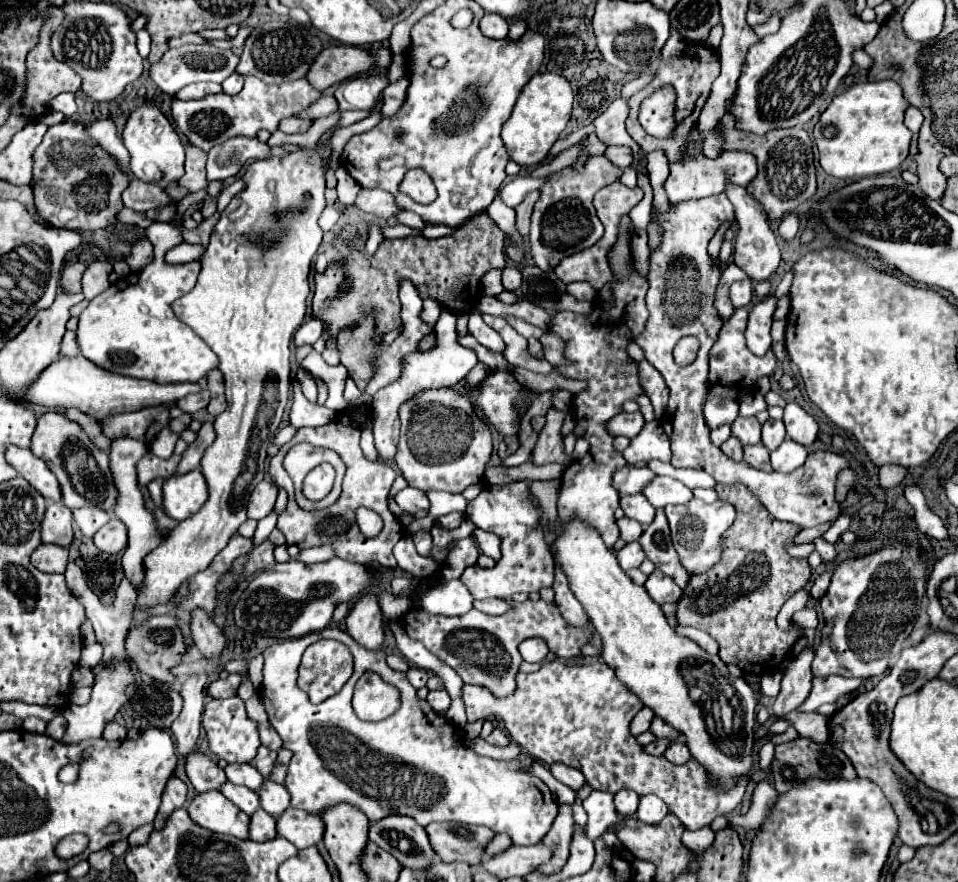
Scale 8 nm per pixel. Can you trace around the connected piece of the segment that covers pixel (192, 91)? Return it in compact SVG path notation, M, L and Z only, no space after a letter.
M193 83L193 85L183 87L175 97L177 99L201 99L209 93L219 93L219 91L221 91L221 85L217 83Z

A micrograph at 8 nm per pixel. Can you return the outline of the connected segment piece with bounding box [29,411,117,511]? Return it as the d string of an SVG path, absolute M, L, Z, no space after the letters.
M47 411L37 419L37 429L29 447L37 457L49 463L49 469L55 473L57 481L61 483L63 503L69 509L95 505L105 511L113 509L117 499L117 491L113 485L111 469L109 469L109 455L93 445L87 433L79 427L77 421L71 421L65 413Z

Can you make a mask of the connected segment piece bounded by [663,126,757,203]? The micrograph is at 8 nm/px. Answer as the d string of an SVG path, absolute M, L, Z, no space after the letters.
M695 126L691 133L691 143L685 147L685 163L677 163L671 167L671 173L663 185L671 203L679 203L685 199L697 199L703 195L717 195L725 191L725 179L729 177L735 185L747 185L757 175L757 159L745 151L725 151L719 159L709 159L703 155L700 133Z

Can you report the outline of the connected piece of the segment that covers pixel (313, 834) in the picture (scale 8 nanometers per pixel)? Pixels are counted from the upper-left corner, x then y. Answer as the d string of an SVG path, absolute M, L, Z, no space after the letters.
M289 807L277 819L277 831L281 837L289 839L297 849L307 849L323 839L325 823L319 815L309 815L307 811L297 811Z

